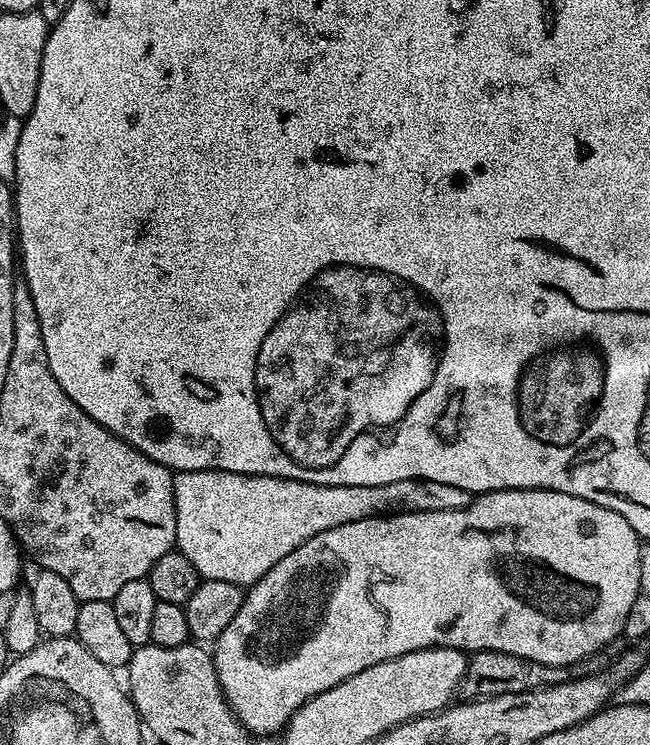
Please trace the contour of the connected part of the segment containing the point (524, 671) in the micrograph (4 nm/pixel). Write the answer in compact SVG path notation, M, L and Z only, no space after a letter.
M623 639L612 640L601 652L596 652L586 660L571 664L569 668L555 668L546 666L542 662L530 662L526 658L518 658L514 654L502 654L498 650L474 652L468 656L468 665L464 671L464 680L460 683L459 691L465 692L468 700L485 700L491 696L502 694L522 694L530 690L538 690L546 686L554 686L558 682L566 682L574 676L588 676L592 672L599 672L617 660L621 652L625 651Z

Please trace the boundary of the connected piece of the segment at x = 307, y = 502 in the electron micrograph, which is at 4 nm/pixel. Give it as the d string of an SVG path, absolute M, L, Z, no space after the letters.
M218 470L178 472L174 476L175 547L183 556L190 558L190 566L194 566L201 580L251 586L262 579L279 560L286 558L286 554L302 546L302 542L314 538L314 534L322 534L322 530L330 530L334 526L342 526L346 522L354 522L367 516L375 516L380 511L392 510L397 506L403 506L409 512L462 510L468 507L473 499L473 493L458 486L446 486L446 482L429 480L403 480L390 482L386 486L322 486L286 478L247 476Z

